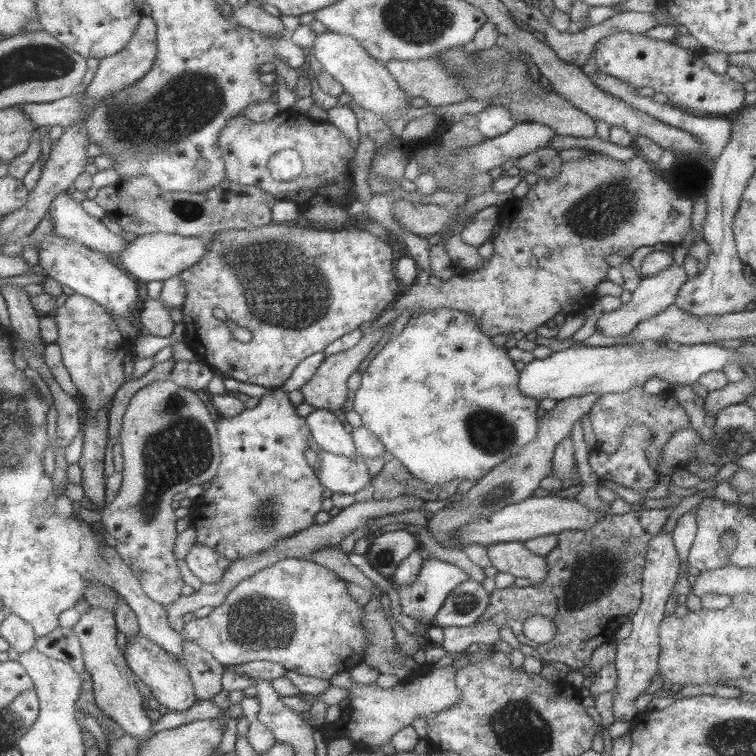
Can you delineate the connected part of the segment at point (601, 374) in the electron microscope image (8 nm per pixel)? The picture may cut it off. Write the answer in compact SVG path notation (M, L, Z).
M712 343L694 345L682 344L680 351L658 346L656 351L638 355L626 344L614 346L574 346L553 352L548 358L534 359L526 363L520 372L518 389L528 398L539 401L545 398L554 400L598 393L619 393L630 390L632 386L644 386L648 378L662 378L671 387L692 385L704 374L723 371L730 362L737 363L743 369L748 366L741 354L734 349L724 349Z

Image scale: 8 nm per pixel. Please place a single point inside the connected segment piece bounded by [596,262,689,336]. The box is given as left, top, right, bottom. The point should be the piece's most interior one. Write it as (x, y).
(657, 292)

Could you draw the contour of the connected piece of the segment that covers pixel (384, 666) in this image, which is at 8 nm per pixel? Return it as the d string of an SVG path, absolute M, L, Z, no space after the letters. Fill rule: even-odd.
M372 595L365 607L364 624L368 636L368 651L363 662L377 668L382 674L394 674L404 679L419 673L423 666L412 657L403 657L397 650L392 625L386 621L380 598Z

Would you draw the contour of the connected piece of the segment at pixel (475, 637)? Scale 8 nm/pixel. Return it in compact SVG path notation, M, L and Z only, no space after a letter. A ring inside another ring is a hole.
M483 620L466 627L449 626L443 628L443 633L442 648L448 653L494 645L501 639L499 626L493 620Z

